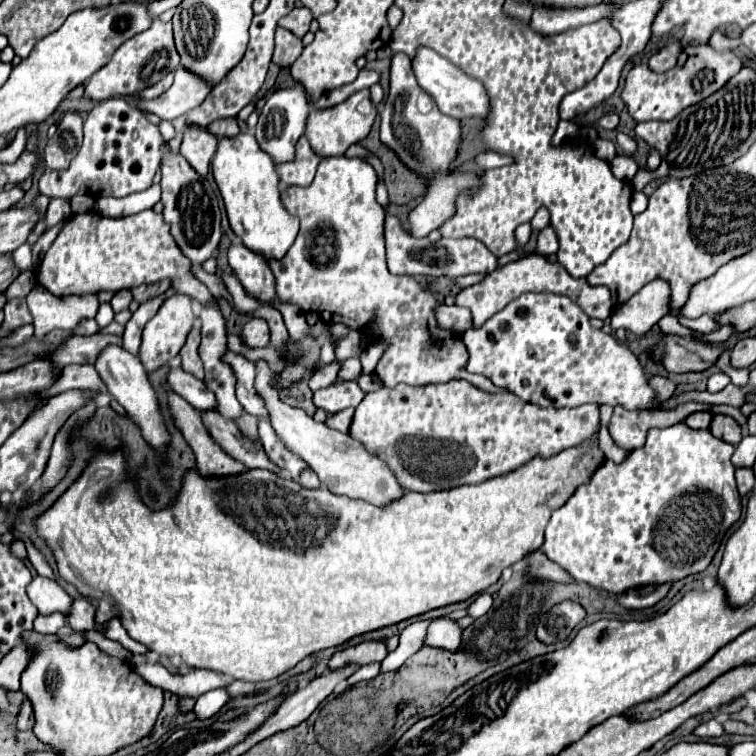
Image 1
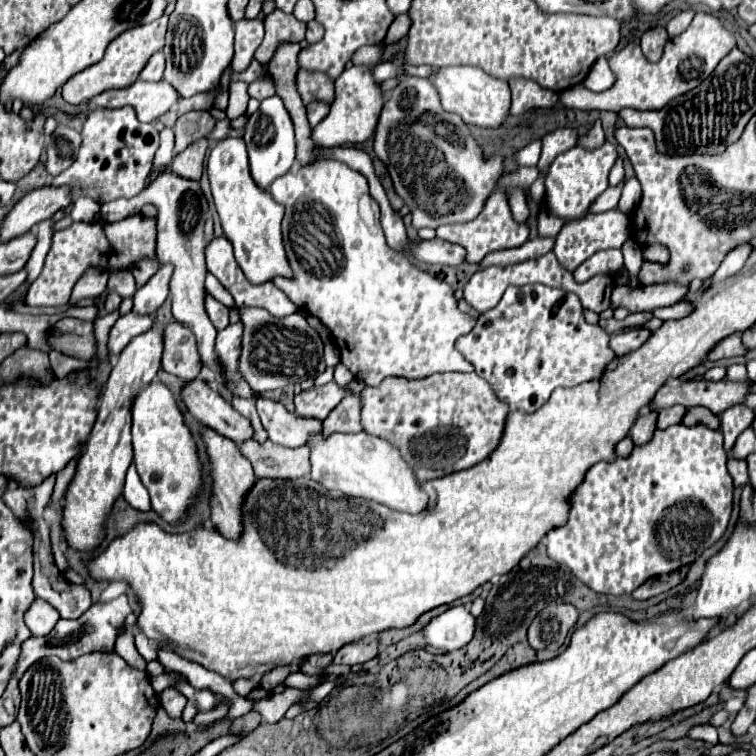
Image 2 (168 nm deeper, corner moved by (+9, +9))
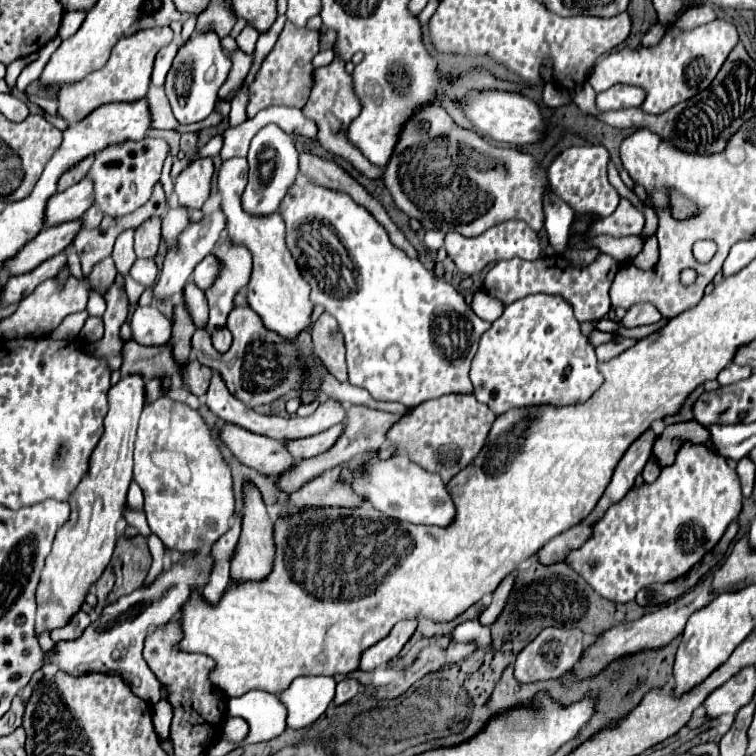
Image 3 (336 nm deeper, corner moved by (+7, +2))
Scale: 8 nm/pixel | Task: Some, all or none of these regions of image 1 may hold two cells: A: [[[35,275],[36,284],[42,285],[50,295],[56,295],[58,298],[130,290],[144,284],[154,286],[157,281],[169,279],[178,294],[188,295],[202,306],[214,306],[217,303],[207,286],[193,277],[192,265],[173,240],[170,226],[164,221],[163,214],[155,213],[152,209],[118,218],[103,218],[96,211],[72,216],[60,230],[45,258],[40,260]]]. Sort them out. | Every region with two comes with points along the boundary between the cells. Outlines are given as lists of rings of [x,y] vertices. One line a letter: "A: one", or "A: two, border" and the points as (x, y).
A: one

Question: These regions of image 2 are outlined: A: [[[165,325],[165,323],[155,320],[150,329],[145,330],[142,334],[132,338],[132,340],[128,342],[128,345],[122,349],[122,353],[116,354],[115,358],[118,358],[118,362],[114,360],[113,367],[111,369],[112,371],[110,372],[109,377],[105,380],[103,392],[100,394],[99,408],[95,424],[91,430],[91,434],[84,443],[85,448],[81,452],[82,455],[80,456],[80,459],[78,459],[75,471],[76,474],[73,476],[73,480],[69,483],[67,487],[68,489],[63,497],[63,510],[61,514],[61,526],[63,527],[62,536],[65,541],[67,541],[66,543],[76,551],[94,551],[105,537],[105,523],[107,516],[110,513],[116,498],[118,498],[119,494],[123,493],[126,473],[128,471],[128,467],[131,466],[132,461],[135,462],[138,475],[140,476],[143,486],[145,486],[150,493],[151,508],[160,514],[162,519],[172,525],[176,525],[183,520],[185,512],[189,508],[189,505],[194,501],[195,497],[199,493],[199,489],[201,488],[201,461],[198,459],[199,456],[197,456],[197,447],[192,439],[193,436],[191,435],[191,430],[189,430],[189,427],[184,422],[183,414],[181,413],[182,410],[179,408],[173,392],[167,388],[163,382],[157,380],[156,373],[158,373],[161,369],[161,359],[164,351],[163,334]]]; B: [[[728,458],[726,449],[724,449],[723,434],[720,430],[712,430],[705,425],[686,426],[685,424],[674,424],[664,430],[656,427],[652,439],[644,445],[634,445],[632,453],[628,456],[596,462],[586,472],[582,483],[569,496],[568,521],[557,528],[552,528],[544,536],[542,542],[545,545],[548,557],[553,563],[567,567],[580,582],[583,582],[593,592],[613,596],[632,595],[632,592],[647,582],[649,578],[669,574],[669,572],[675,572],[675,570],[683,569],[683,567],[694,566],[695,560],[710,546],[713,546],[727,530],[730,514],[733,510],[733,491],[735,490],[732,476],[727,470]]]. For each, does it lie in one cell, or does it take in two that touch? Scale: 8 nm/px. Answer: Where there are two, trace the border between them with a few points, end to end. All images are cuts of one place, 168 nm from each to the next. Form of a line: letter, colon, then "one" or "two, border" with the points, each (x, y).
A: two, border (156, 380), (150, 381), (131, 400), (130, 440), (133, 460)
B: one

